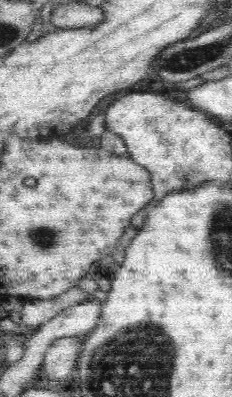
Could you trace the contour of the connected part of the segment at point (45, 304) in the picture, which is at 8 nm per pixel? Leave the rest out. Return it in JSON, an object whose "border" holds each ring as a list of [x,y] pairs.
{"border":[[[73,287],[56,298],[26,301],[25,305],[20,309],[20,315],[16,320],[19,323],[23,323],[23,325],[27,325],[27,327],[37,329],[38,326],[47,323],[47,321],[53,319],[55,315],[67,309],[67,307],[92,298],[91,294],[87,294],[78,287]]]}

